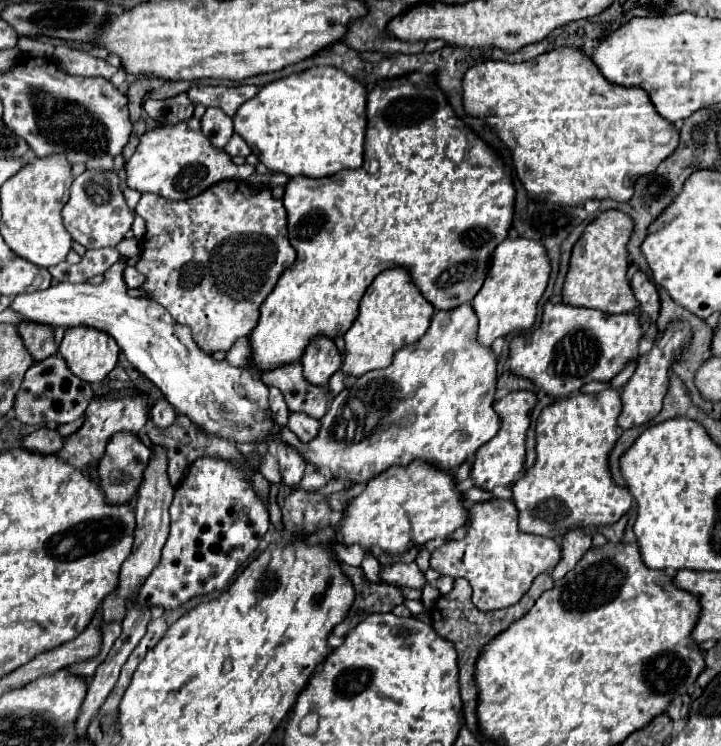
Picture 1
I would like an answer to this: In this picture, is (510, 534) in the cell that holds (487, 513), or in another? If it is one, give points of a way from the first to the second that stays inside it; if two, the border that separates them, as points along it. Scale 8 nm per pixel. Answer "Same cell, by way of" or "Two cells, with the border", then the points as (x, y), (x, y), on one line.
Same cell, by way of (500, 526)

